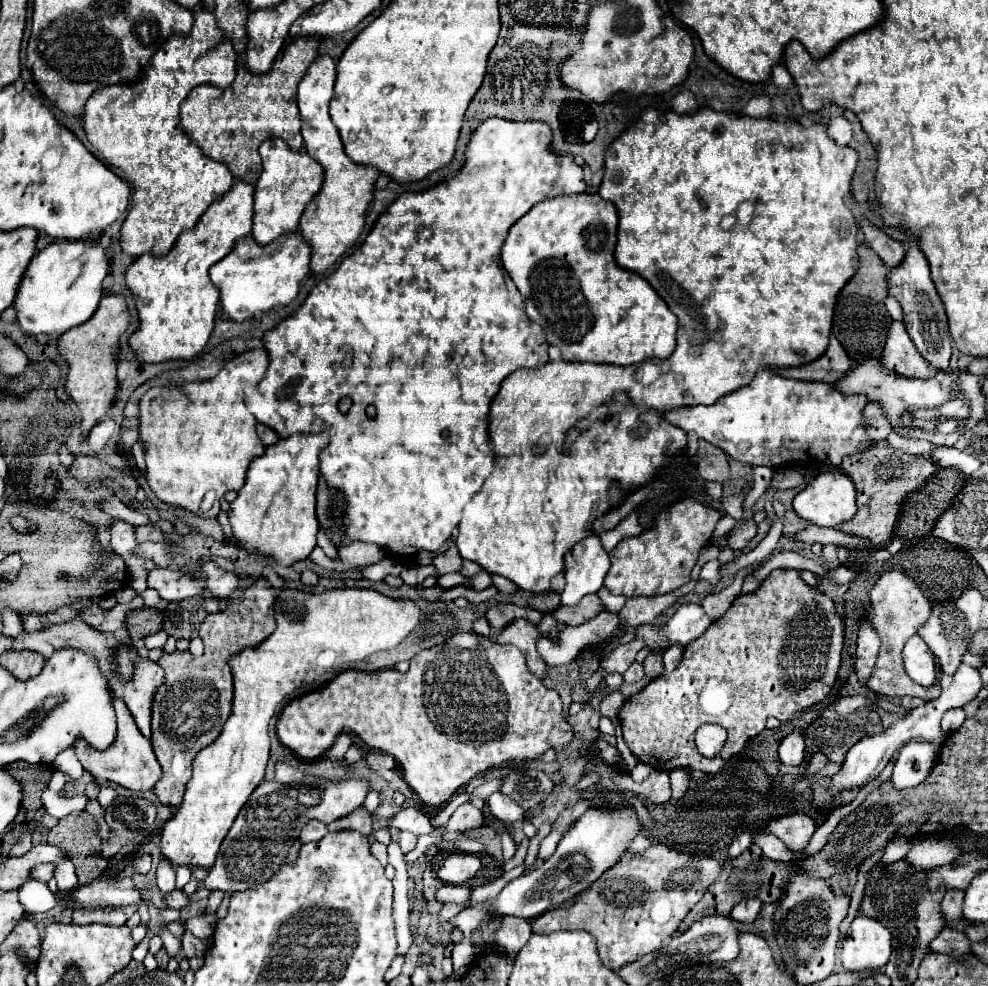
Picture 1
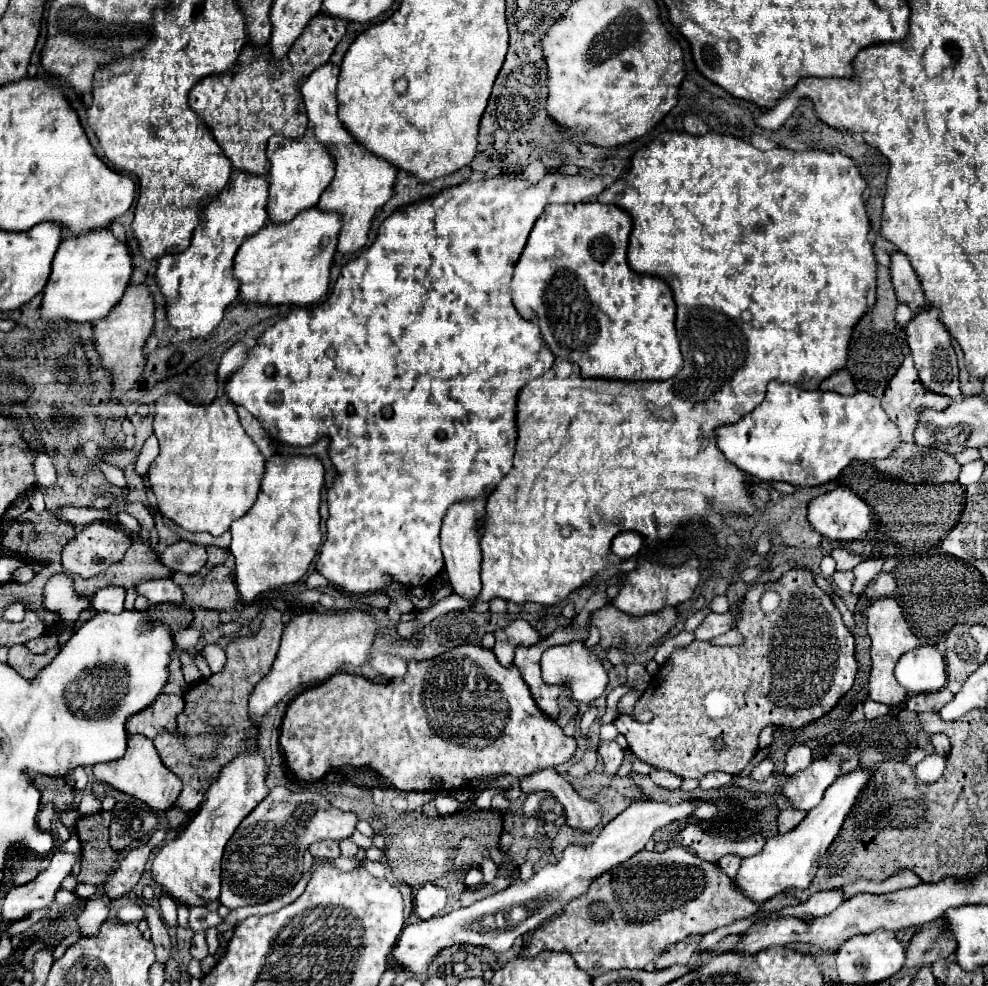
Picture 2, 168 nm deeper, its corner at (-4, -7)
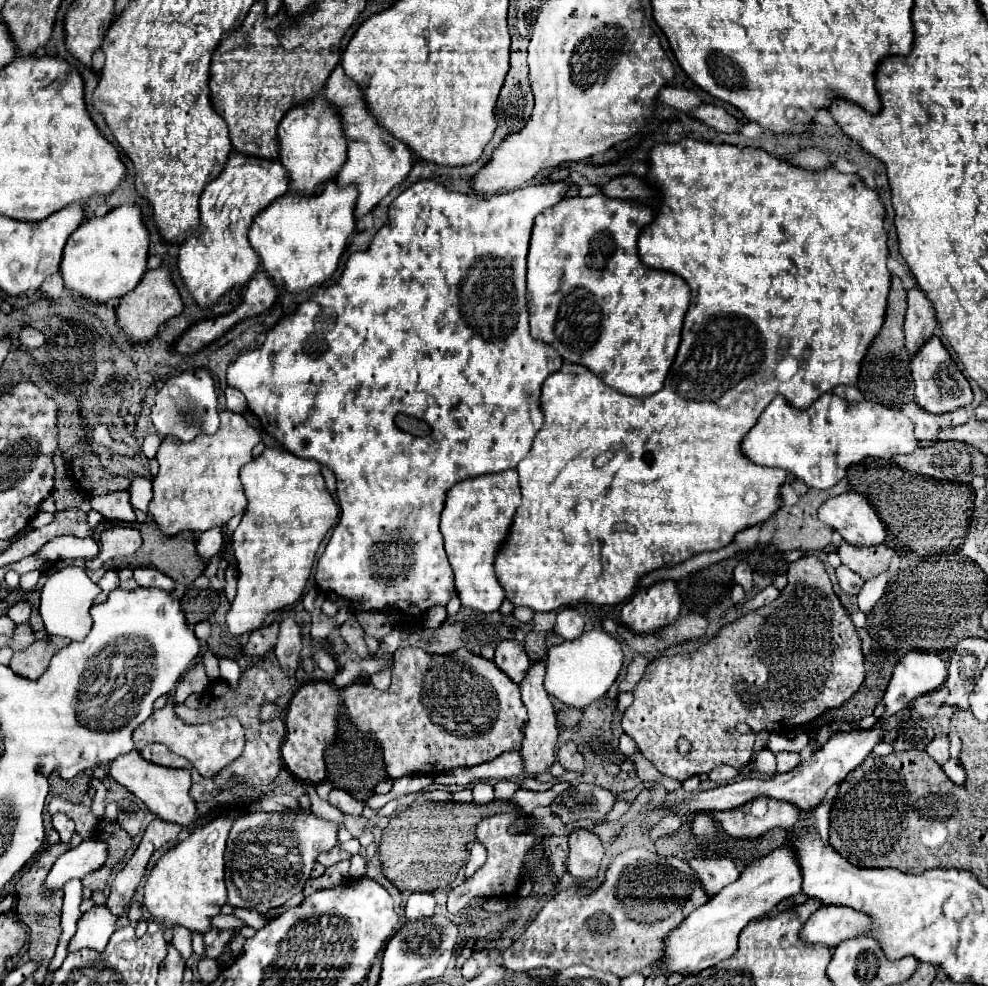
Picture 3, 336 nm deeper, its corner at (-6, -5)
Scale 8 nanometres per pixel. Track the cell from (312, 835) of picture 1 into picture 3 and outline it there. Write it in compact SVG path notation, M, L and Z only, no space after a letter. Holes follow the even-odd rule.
M334 846L332 850L328 850L328 852L322 852L320 856L318 856L318 862L322 864L322 866L332 866L332 864L336 864L336 862L340 862L340 860L346 860L346 858L350 858L350 854L348 852L344 852L342 848L338 848L338 846Z

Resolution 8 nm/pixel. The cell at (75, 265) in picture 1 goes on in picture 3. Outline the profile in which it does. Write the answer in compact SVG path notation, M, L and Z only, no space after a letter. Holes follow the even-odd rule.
M122 204L102 218L90 218L68 238L60 262L64 288L78 292L96 304L114 306L124 294L136 288L148 258L148 232L140 218L140 208Z

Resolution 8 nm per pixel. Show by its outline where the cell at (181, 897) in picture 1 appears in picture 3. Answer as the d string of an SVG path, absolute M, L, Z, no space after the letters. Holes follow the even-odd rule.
M224 914L210 918L210 924L218 930L238 930L242 926L242 922L236 916L224 916Z

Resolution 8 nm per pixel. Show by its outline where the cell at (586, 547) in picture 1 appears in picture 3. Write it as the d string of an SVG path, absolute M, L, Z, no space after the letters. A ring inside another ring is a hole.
M566 608L557 613L553 630L564 636L566 641L575 640L584 631L584 621L575 609Z

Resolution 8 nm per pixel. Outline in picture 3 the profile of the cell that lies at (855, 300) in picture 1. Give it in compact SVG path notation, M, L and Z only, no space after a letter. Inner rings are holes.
M892 276L884 326L874 338L874 342L870 344L862 360L862 372L858 378L858 388L864 400L882 402L884 406L890 406L890 408L900 408L914 396L914 382L910 378L910 356L908 356L906 340L904 340L904 312L906 312L906 290L902 288L900 278Z

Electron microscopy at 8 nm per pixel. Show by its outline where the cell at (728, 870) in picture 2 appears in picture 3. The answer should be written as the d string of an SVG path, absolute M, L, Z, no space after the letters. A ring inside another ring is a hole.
M700 854L700 856L692 858L690 864L696 866L700 882L710 896L718 894L724 886L728 886L730 882L734 882L740 876L736 864L726 856Z

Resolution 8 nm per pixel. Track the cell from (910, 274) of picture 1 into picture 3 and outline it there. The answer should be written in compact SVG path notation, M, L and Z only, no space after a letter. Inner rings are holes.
M936 336L928 338L928 342L924 342L912 356L910 366L912 366L912 378L915 384L915 402L918 402L924 410L932 414L942 414L942 412L950 412L972 402L970 384L964 378L964 374L958 370L956 362L952 360L950 352L944 348L940 338Z

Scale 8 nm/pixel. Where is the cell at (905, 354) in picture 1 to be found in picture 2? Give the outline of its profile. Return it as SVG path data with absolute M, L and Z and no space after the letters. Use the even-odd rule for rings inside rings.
M908 354L906 360L902 362L900 370L896 372L896 376L890 380L886 392L884 392L884 398L882 398L882 408L884 412L890 416L892 422L896 422L898 426L900 437L905 443L912 443L914 441L914 430L920 422L920 410L926 410L926 408L932 408L932 410L944 410L952 404L954 400L948 398L948 396L938 396L934 392L926 392L924 386L920 384L920 378L918 378L918 372L914 368L914 362L912 362L912 356Z

